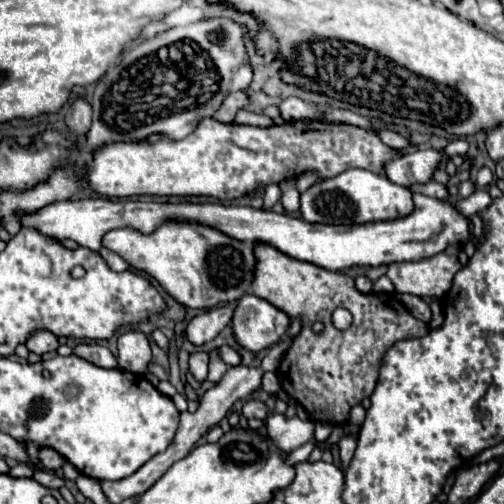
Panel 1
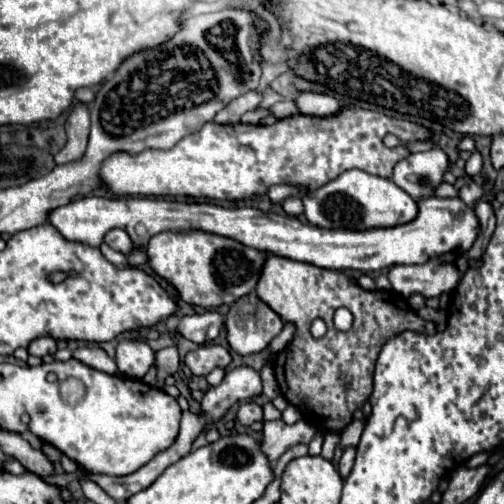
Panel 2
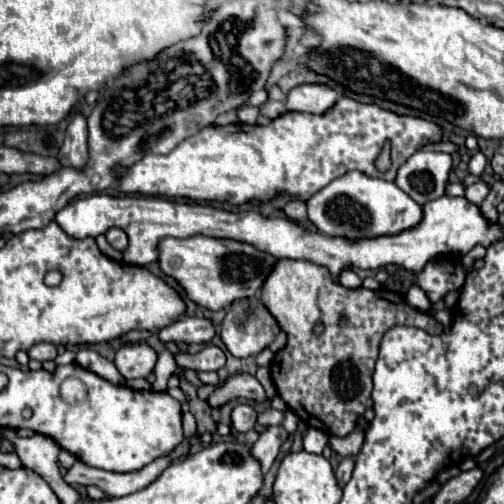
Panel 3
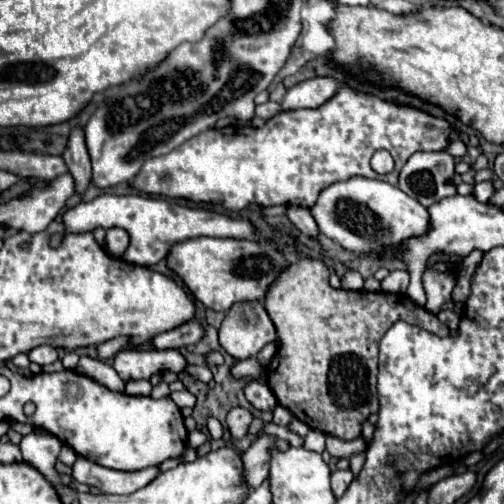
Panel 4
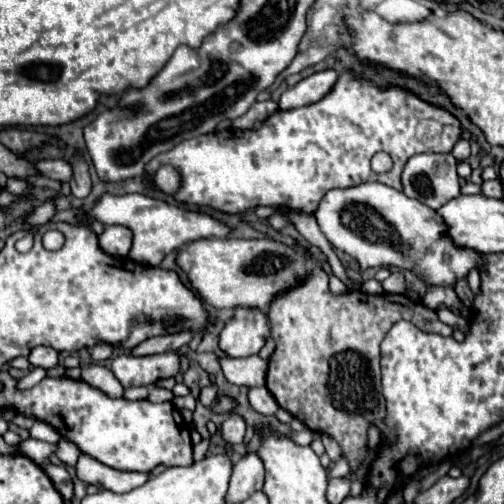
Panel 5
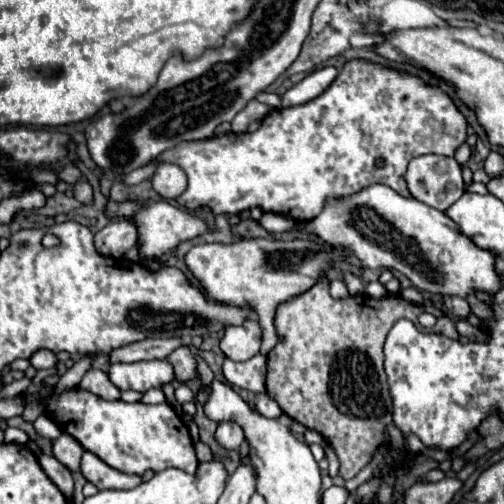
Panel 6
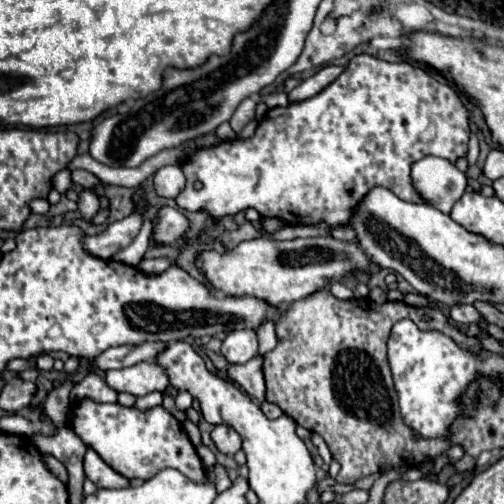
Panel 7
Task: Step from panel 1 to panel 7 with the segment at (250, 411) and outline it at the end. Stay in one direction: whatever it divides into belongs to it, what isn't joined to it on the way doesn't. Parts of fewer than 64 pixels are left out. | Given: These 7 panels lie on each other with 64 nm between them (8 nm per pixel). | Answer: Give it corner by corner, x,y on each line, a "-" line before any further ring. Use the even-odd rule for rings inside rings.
216,426
212,430
212,440
214,440
214,444
218,446
220,452
230,454
230,456
234,456
242,446
240,434
230,426

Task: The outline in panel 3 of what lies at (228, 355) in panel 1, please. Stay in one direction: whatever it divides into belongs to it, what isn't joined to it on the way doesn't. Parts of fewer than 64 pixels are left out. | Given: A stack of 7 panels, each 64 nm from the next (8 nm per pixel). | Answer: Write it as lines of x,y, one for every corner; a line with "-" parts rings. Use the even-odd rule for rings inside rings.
204,346
198,354
176,354
176,362
180,368
190,368
194,372
208,372
208,370
220,370
226,364
226,354
214,346

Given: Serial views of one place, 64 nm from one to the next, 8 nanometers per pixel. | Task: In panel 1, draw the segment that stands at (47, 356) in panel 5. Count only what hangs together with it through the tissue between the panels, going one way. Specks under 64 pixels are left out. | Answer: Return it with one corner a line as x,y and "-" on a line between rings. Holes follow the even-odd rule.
36,330
36,332
32,332
32,336
28,336
26,348
30,352
42,356
42,354
54,352
58,348
58,338
50,330

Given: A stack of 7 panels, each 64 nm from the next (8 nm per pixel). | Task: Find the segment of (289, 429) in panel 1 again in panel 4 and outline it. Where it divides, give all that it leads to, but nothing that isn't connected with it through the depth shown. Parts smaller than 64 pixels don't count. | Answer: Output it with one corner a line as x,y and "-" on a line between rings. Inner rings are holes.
262,434
262,436
258,436
258,440
242,454
248,486
258,488
258,486
264,482
264,478
268,476
268,460
270,460
270,452
274,450
274,446
276,446
276,436

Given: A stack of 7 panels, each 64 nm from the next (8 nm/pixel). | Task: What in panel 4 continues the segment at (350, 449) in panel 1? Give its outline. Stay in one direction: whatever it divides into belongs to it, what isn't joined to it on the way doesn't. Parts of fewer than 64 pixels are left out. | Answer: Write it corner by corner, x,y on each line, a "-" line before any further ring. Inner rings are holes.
350,468
348,470
336,470
332,474
332,490
334,490
336,498
340,498
346,492
348,484
352,482
352,478
354,478
354,474
350,472

